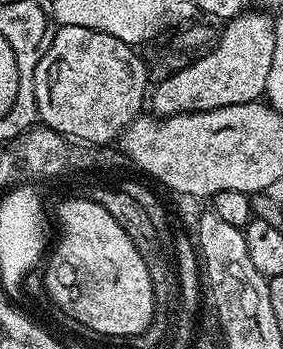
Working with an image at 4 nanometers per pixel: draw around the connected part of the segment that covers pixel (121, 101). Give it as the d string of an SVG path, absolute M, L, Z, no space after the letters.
M86 26L57 27L54 38L42 54L34 70L34 98L36 115L49 128L77 142L88 145L111 145L124 129L141 115L150 92L150 68L131 44L122 42L105 32L95 32Z

